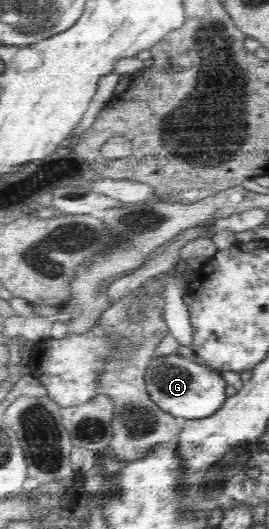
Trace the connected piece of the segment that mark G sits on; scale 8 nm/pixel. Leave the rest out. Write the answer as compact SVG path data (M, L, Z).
M177 353L151 359L145 374L147 391L153 403L163 412L185 419L201 419L213 415L227 399L226 380L220 372Z

